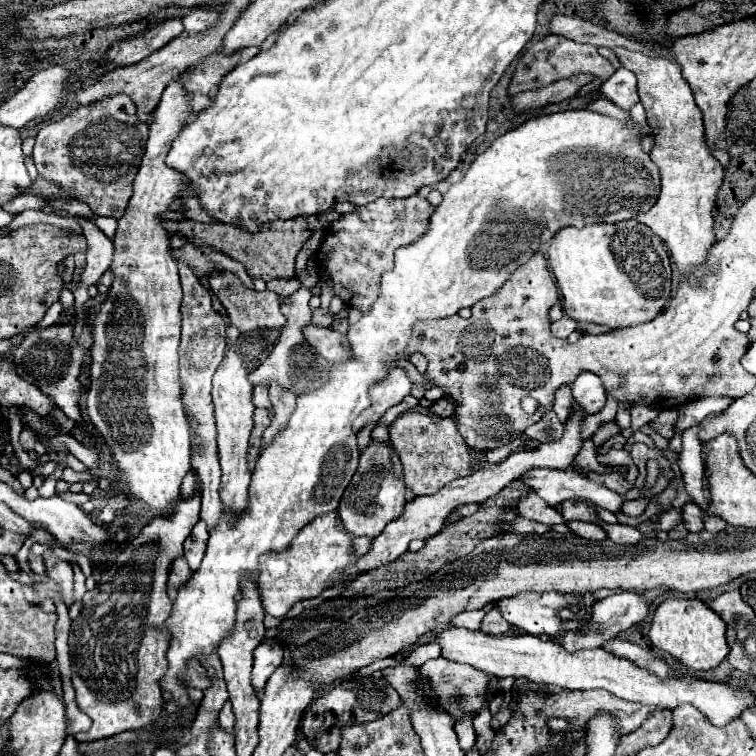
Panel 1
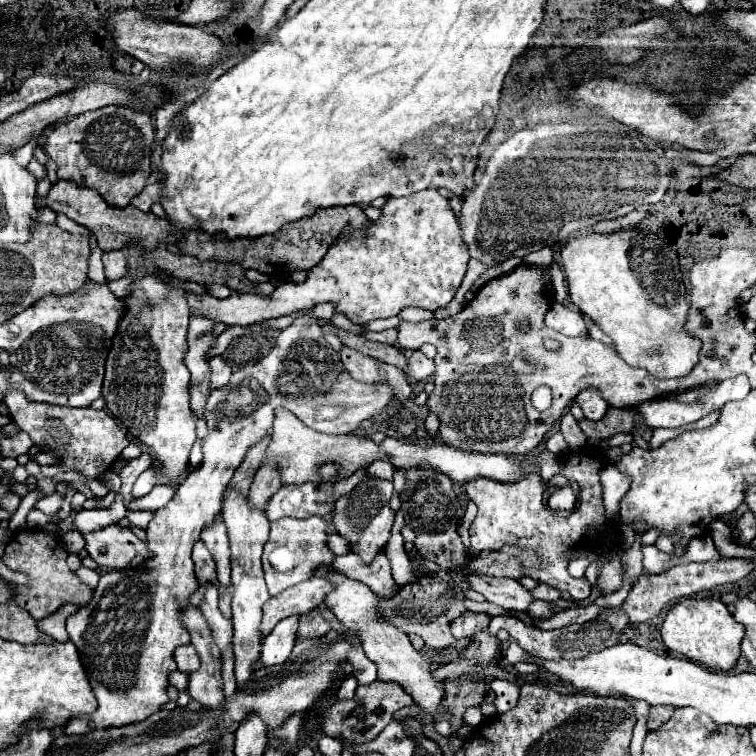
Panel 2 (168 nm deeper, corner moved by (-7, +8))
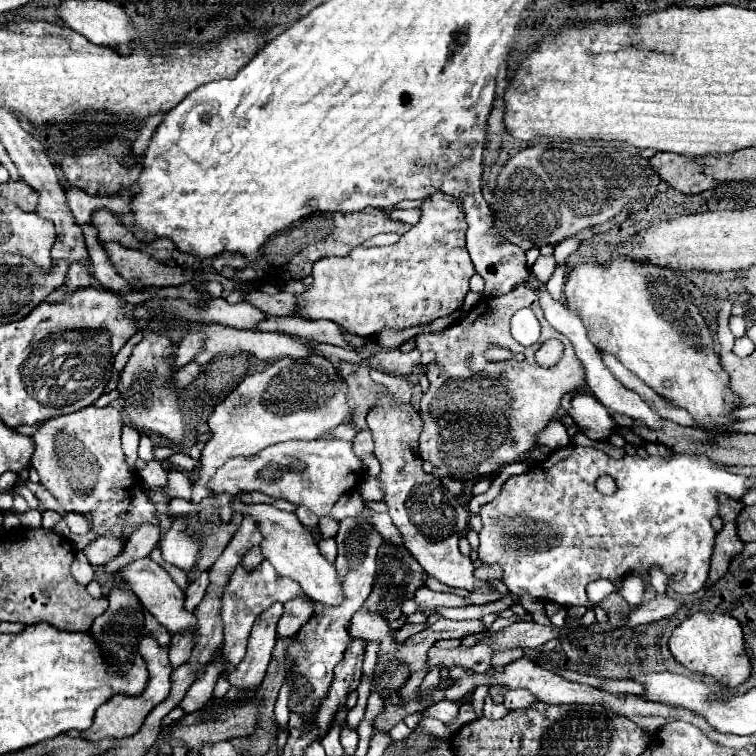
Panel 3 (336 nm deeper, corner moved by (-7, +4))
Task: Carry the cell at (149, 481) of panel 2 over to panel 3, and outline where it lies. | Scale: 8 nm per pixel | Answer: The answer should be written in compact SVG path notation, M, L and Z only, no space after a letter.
M176 453L163 462L163 468L168 471L172 466L178 466L182 470L191 471L199 465L199 460L192 459L183 453Z

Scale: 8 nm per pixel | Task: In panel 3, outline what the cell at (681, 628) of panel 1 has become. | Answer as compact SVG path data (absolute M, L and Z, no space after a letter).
M697 612L689 616L683 624L673 630L669 640L669 648L673 658L683 664L691 672L699 672L703 676L713 676L719 684L737 688L751 676L751 660L745 650L745 638L741 624L721 612Z

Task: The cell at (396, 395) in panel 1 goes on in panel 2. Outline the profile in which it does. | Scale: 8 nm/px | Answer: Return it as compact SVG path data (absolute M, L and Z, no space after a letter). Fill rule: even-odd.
M305 310L305 314L295 318L289 328L281 330L273 350L265 358L261 358L253 366L245 366L233 372L227 386L211 392L209 420L207 420L209 434L205 436L205 444L203 444L203 462L185 476L185 480L179 484L171 502L165 508L157 510L153 520L149 522L147 548L151 548L153 556L149 556L137 568L105 572L99 580L99 586L95 588L91 604L79 608L75 614L67 618L69 638L79 650L89 684L99 702L99 708L93 714L75 716L65 726L67 734L87 734L93 728L113 728L121 724L141 722L149 718L153 712L159 712L161 706L169 700L167 698L167 686L169 686L167 674L177 668L173 660L173 652L177 646L189 644L189 632L185 630L181 622L181 612L183 612L183 598L189 598L193 594L193 588L197 588L197 582L193 580L195 572L193 572L191 548L195 540L199 538L201 528L205 526L205 520L209 520L209 516L219 514L221 496L225 488L229 486L229 480L235 468L243 462L247 448L255 444L259 438L263 438L265 434L271 434L275 408L283 406L291 410L293 414L297 414L297 418L301 418L313 430L327 432L327 434L349 434L349 432L357 432L363 420L379 416L383 410L387 410L393 400L395 400L395 392L391 384L359 382L345 370L341 360L337 360L337 352L323 338L323 328L311 316L311 310ZM321 404L345 404L347 410L341 418L333 422L317 422L315 408Z

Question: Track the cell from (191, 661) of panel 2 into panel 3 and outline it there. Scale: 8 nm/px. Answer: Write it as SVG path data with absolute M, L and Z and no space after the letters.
M177 632L173 634L173 642L171 642L171 648L169 648L169 662L171 666L181 666L185 660L189 660L191 656L191 650L193 650L193 636L191 632Z

